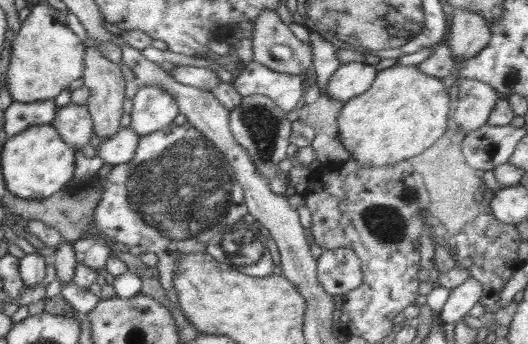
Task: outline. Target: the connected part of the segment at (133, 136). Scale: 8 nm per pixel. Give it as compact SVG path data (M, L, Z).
M120 127L112 138L102 138L96 147L97 155L104 164L122 165L132 159L138 146L139 136L128 127Z

